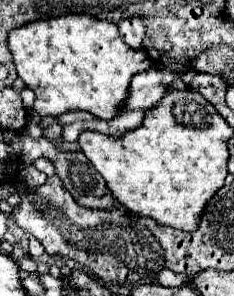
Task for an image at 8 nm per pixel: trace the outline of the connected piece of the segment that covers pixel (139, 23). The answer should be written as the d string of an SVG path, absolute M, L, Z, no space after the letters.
M127 18L119 22L119 30L123 36L123 42L133 48L133 50L141 50L141 40L145 36L145 24L143 18Z

